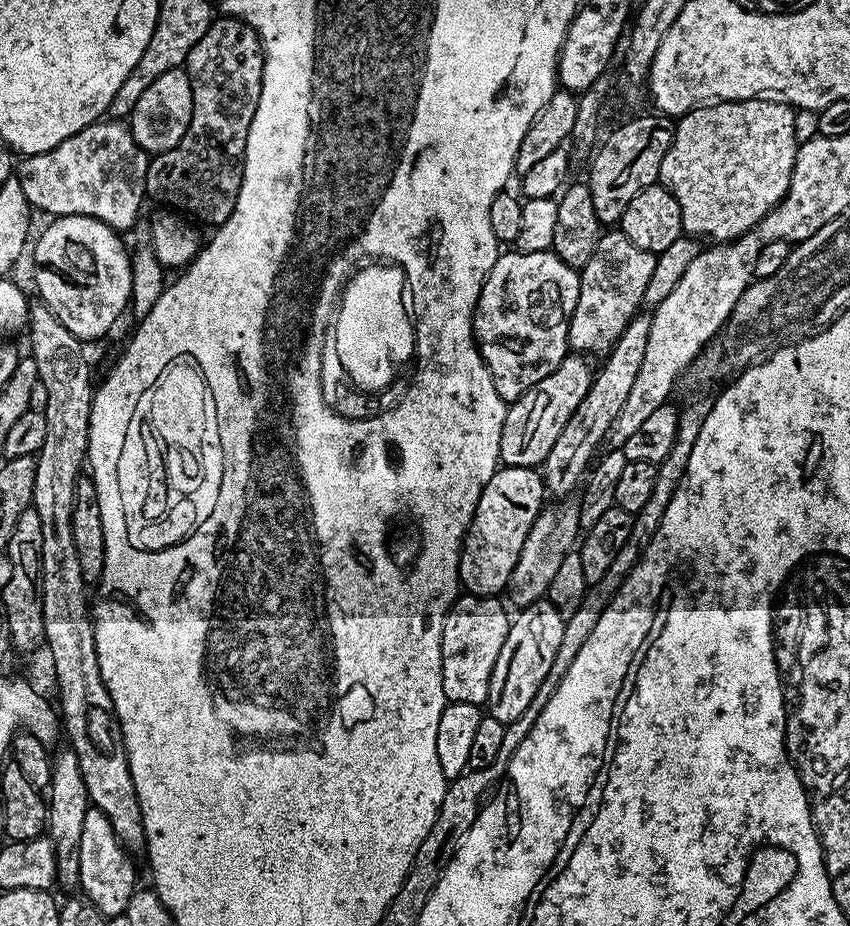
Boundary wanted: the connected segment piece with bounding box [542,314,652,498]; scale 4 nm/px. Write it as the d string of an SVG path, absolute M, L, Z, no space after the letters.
M637 314L631 322L622 330L618 342L604 357L604 365L595 369L592 385L582 398L578 410L566 422L562 434L558 434L558 442L550 449L550 454L544 459L542 475L545 489L560 498L568 498L572 491L581 487L582 481L589 475L598 453L608 439L608 431L618 418L618 413L626 403L630 390L634 387L634 378L638 378L638 370L642 370L642 358L646 354L646 341L650 339L651 315Z

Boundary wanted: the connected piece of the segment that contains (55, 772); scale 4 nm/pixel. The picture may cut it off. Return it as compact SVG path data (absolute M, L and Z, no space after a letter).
M67 746L61 747L60 757L57 755L52 762L52 777L48 783L47 792L46 792L46 803L48 806L48 826L46 829L46 835L49 840L52 841L54 846L54 854L56 855L56 884L59 887L72 888L68 890L76 890L80 887L80 875L78 874L78 846L82 842L82 821L86 818L86 810L90 807L90 801L88 799L88 791L86 790L86 782L82 778L82 769L78 766L78 758L74 754L74 750Z

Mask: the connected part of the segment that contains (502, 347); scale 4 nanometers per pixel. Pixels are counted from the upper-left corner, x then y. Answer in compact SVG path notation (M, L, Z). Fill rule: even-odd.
M504 250L497 255L494 266L490 270L490 274L486 278L486 282L482 286L482 290L478 294L478 302L476 309L472 315L472 335L476 338L476 348L480 352L480 357L484 359L484 364L490 370L490 378L494 382L494 390L498 390L498 394L505 402L517 400L522 394L526 394L526 390L535 388L538 382L542 382L542 378L546 378L546 374L553 372L557 366L569 355L568 347L568 327L570 326L570 318L574 314L574 306L578 302L578 290L580 289L580 273L577 269L570 267L566 262L562 262L562 258L558 258L555 252L549 250L547 252L521 252L519 250Z

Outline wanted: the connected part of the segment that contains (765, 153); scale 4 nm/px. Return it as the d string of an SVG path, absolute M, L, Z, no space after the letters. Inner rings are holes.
M783 99L709 102L675 121L659 183L678 202L687 235L708 242L736 240L787 194L797 147L794 111Z

